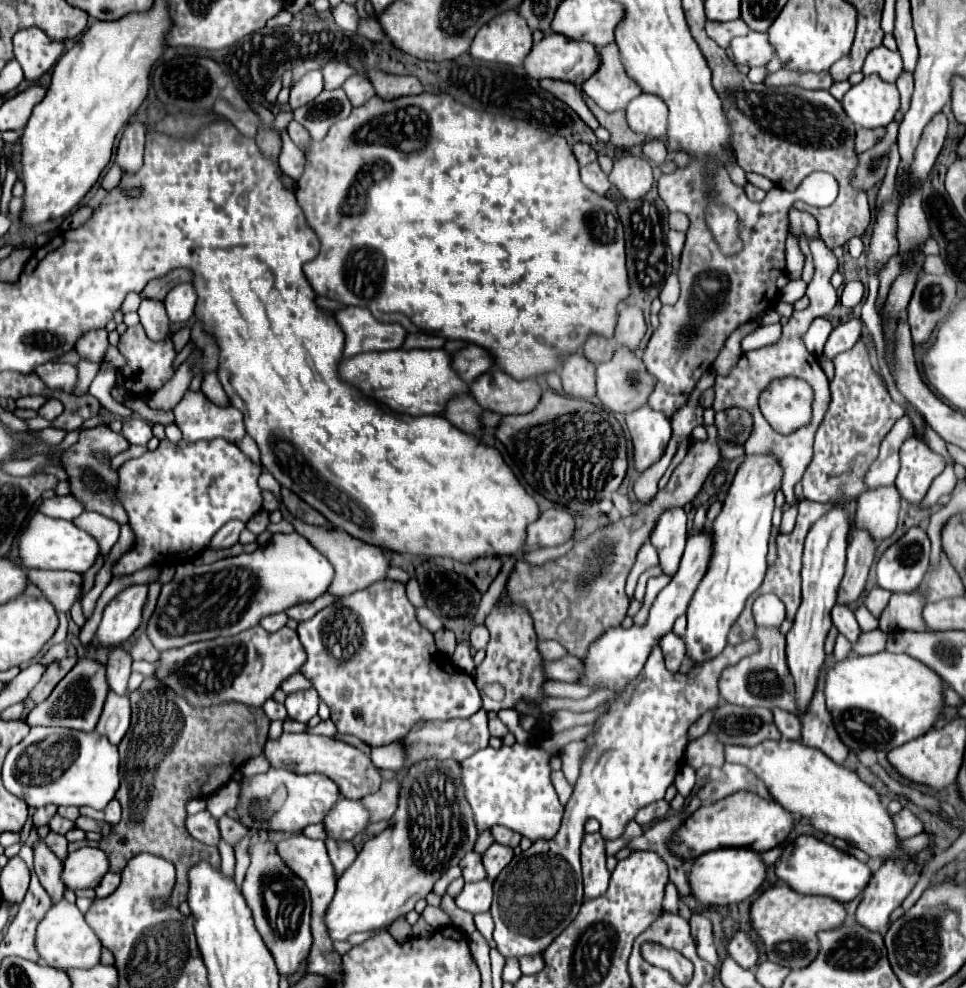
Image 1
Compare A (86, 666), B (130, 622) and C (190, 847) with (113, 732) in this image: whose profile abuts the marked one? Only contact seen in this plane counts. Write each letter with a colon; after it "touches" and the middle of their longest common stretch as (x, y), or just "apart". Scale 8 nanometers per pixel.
A: touches (102, 709)
B: apart
C: touches (130, 720)

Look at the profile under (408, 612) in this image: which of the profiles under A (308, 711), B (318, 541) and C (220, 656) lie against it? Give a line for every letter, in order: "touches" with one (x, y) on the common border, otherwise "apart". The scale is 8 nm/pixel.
A: touches (317, 693)
B: touches (362, 588)
C: touches (303, 648)

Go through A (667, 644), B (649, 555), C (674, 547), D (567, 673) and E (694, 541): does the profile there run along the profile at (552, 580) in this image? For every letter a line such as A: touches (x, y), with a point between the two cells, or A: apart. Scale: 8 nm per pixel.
A: apart
B: touches (631, 569)
C: touches (660, 516)
D: touches (574, 655)
E: touches (599, 637)

